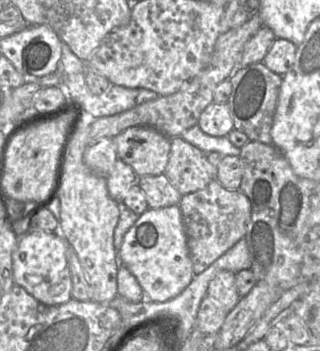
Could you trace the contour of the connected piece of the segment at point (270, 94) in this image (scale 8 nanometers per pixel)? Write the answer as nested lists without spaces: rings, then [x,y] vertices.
[[[263,62],[238,66],[229,77],[232,92],[227,105],[234,123],[234,129],[246,134],[250,141],[272,144],[270,131],[282,78],[283,76],[272,72]]]

